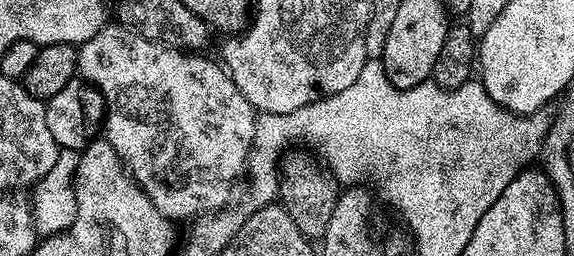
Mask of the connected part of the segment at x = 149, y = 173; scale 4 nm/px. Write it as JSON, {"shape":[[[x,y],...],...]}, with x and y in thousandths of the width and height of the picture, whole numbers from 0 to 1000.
{"shape":[[[209,90],[181,98],[134,195],[136,289],[183,379],[181,547],[200,574],[225,688],[260,766],[263,793],[270,793],[286,848],[308,871],[369,840],[408,781],[406,734],[418,691],[422,703],[429,688],[448,492],[449,445],[423,355],[409,340],[376,234],[362,238],[350,219],[357,215],[246,145]]]}

